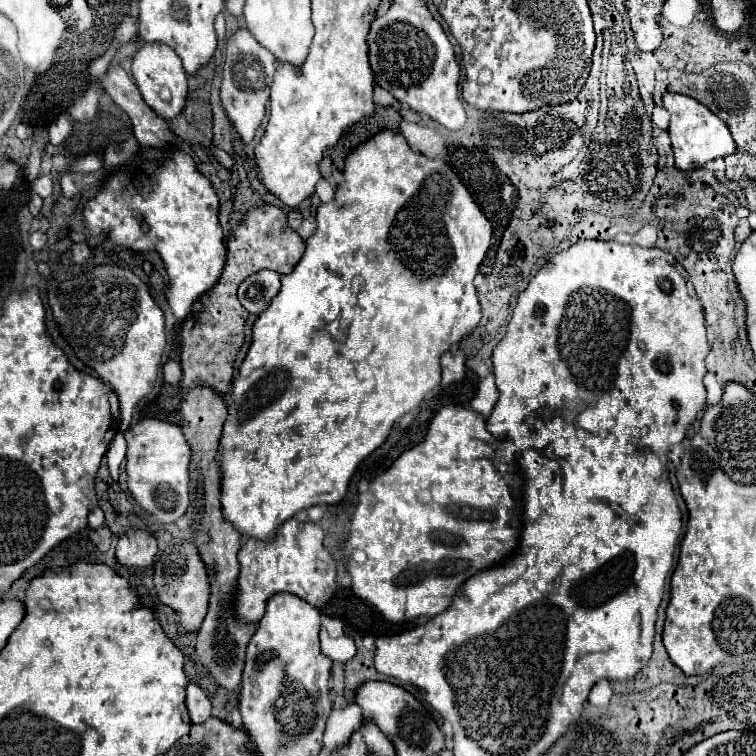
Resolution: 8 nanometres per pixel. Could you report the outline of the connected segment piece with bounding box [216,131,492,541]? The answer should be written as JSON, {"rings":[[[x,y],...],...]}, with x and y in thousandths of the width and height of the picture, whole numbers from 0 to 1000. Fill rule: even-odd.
{"rings":[[[505,173],[460,205],[455,221],[455,242],[450,242],[450,247],[444,250],[444,261],[437,269],[426,269],[421,274],[418,292],[421,303],[405,319],[405,332],[399,343],[384,364],[373,364],[370,388],[357,398],[354,409],[344,414],[333,433],[333,454],[307,509],[307,533],[302,536],[302,554],[296,560],[291,594],[286,599],[286,610],[294,626],[291,665],[296,687],[307,697],[312,697],[320,710],[333,710],[344,716],[360,716],[368,697],[399,673],[421,665],[450,665],[460,649],[460,639],[468,623],[495,594],[500,594],[511,583],[521,557],[537,549],[542,541],[553,538],[561,530],[563,520],[577,507],[582,507],[585,467],[606,454],[614,443],[619,443],[635,425],[635,401],[627,380],[627,366],[648,327],[651,298],[630,274],[622,255],[601,231],[601,226],[587,213],[566,210],[548,202],[532,176]],[[442,422],[450,422],[452,435],[458,438],[452,438],[455,448],[439,448],[439,443],[431,440],[431,427]]]}

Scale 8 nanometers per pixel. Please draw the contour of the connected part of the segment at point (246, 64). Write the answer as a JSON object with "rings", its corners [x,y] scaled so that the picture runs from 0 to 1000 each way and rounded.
{"rings":[[[315,38],[302,49],[291,128],[294,128],[294,139],[299,144],[302,157],[312,165],[312,173],[320,179],[323,189],[333,187],[336,173],[349,157],[362,94],[365,94],[362,73],[354,65],[349,65],[325,38]]]}

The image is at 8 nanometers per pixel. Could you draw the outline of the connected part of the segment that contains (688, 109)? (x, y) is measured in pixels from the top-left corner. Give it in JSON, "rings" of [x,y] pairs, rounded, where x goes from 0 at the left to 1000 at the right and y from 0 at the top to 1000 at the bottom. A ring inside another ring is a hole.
{"rings":[[[878,123],[876,126],[878,142],[886,147],[886,184],[889,184],[889,200],[894,210],[894,221],[899,226],[918,226],[931,221],[937,213],[968,205],[974,200],[971,184],[958,165],[952,155],[947,155],[937,142],[931,142],[926,134],[899,126],[899,123]]]}

